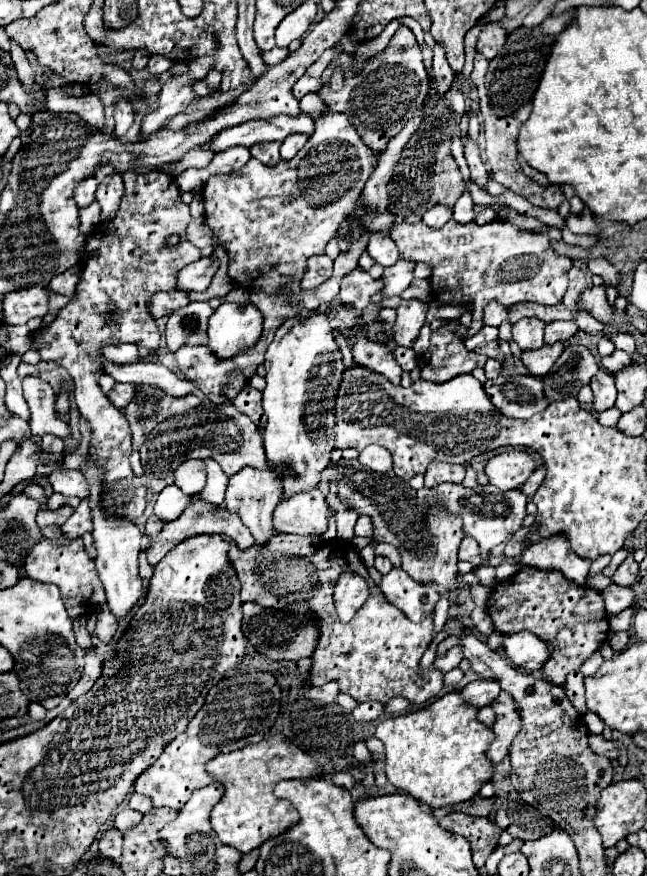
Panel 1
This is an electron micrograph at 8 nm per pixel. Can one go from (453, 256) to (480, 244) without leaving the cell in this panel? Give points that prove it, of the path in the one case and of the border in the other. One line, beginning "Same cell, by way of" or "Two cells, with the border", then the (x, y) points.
Same cell, by way of (466, 248)

